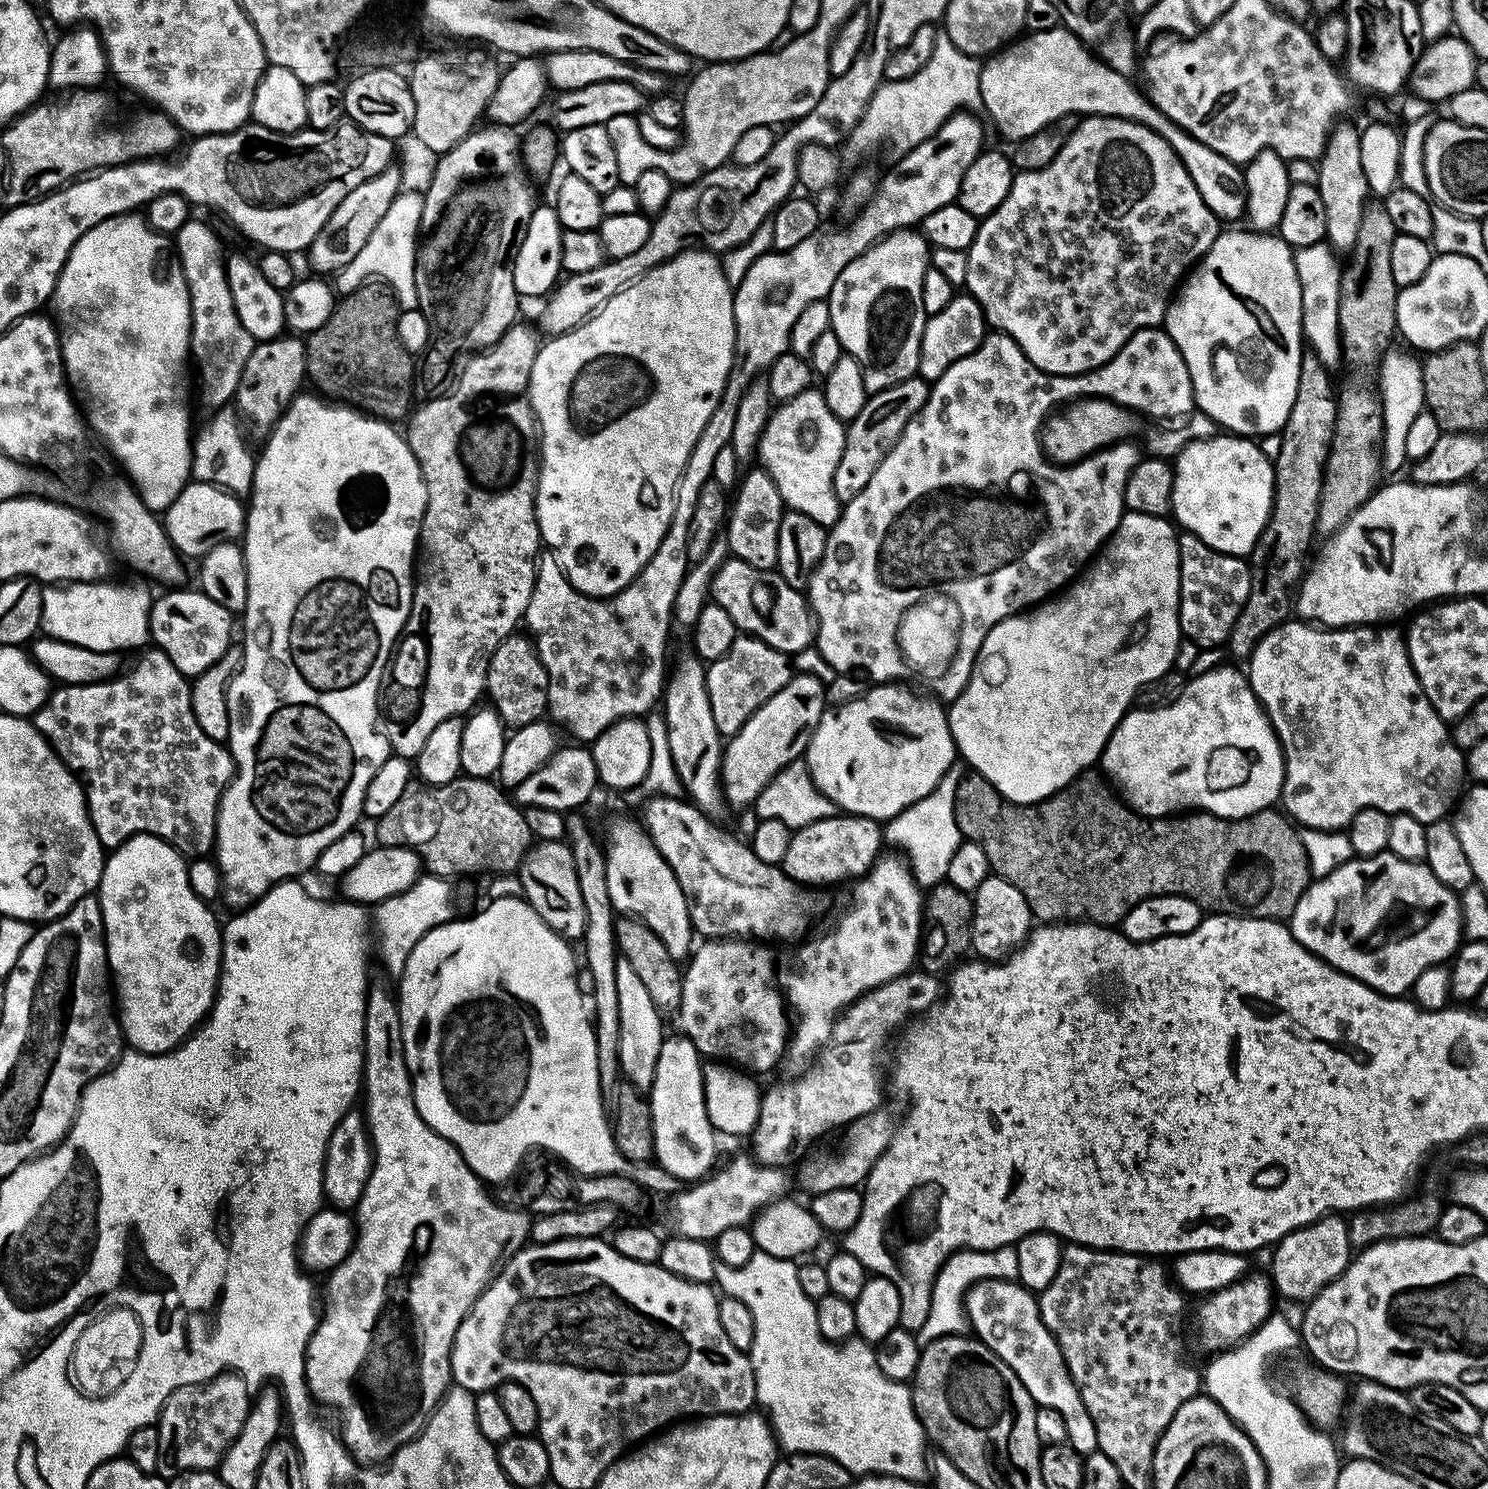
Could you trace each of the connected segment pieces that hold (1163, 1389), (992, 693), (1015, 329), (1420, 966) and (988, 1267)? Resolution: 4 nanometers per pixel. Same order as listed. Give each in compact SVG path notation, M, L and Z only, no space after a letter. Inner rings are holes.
M1069 1243L1063 1249L1060 1257L1060 1269L1054 1282L1050 1282L1050 1286L1046 1286L1038 1296L1040 1317L1052 1336L1056 1337L1068 1372L1078 1386L1080 1397L1094 1422L1097 1449L1104 1452L1106 1458L1118 1456L1118 1462L1152 1462L1152 1459L1156 1457L1156 1444L1160 1440L1161 1434L1170 1426L1174 1414L1178 1414L1178 1410L1187 1400L1196 1399L1202 1388L1201 1369L1199 1367L1191 1368L1190 1365L1180 1361L1180 1344L1176 1341L1175 1334L1172 1333L1172 1327L1175 1326L1176 1319L1179 1318L1180 1311L1184 1308L1183 1298L1185 1299L1185 1297L1182 1295L1181 1289L1170 1279L1169 1273L1168 1276L1164 1273L1164 1268L1160 1264L1163 1263L1159 1259L1141 1256L1135 1252L1110 1252L1099 1248L1083 1248L1080 1244Z
M1125 511L1120 518L1116 531L1108 537L1106 547L1091 561L1087 570L1081 571L1079 577L1067 585L1059 594L1043 601L1031 610L1016 613L1006 618L986 634L982 646L967 673L968 685L964 693L947 709L948 725L956 751L969 764L977 776L986 778L1001 792L1006 799L1015 804L1029 804L1044 800L1064 785L1069 784L1081 771L1089 767L1088 760L1097 759L1103 753L1105 743L1112 736L1112 731L1120 725L1125 712L1133 707L1139 690L1150 682L1162 678L1173 671L1176 651L1182 645L1180 634L1180 545L1178 532L1169 521L1161 516L1146 516L1137 512Z
M1085 115L1078 127L1074 130L1074 134L1070 134L1070 138L1066 142L1066 146L1062 146L1062 150L1058 150L1058 158L1054 158L1054 162L1050 162L1050 166L1046 166L1037 172L1021 172L1017 171L1012 178L1012 185L1006 194L1006 198L1001 202L989 216L983 217L979 221L979 228L972 245L967 249L968 265L966 266L966 288L967 291L980 303L980 308L984 312L984 319L997 332L1003 332L1022 350L1022 354L1026 354L1026 358L1030 358L1030 362L1034 362L1034 366L1038 366L1038 370L1050 373L1051 376L1082 376L1086 372L1092 372L1095 368L1102 367L1106 362L1110 362L1114 358L1114 354L1118 354L1118 350L1122 350L1122 346L1126 346L1128 340L1088 340L1088 342L1044 342L1038 340L1038 326L1044 326L1044 334L1042 336L1052 336L1050 332L1050 318L1040 320L1040 322L1030 322L1032 318L1028 318L1028 308L1030 304L1026 304L1026 300L1030 302L1030 298L1026 298L1026 290L1018 292L1020 296L1016 296L1014 286L1022 286L1024 284L1038 284L1040 292L1044 292L1042 296L1050 296L1052 286L1044 290L1044 284L1048 284L1046 280L1050 280L1052 284L1060 284L1060 290L1064 290L1062 286L1068 286L1066 290L1074 290L1074 306L1078 302L1090 302L1092 294L1092 310L1096 308L1096 312L1161 312L1168 310L1170 301L1162 298L1160 292L1171 292L1170 286L1178 286L1174 283L1174 278L1178 278L1178 274L1186 274L1199 260L1205 256L1210 250L1210 246L1216 241L1217 236L1222 231L1221 221L1210 210L1210 206L1206 206L1206 202L1202 198L1202 194L1198 194L1198 186L1194 186L1194 182L1190 178L1190 174L1186 170L1186 166L1180 161L1175 150L1163 140L1157 132L1152 132L1144 124L1138 124L1135 120L1119 120L1117 116L1089 116Z
M1385 850L1379 856L1348 859L1343 864L1337 865L1328 875L1321 876L1315 882L1309 883L1308 888L1302 894L1302 898L1294 910L1294 914L1290 918L1290 927L1294 938L1307 952L1314 953L1315 956L1325 960L1332 968L1337 968L1339 972L1345 972L1347 976L1352 976L1353 979L1362 981L1376 992L1400 998L1411 989L1412 983L1425 970L1443 965L1460 947L1462 943L1461 901L1458 899L1457 893L1451 892L1446 886L1442 886L1442 882L1438 882L1438 878L1434 878L1434 874L1429 870L1427 863L1403 860L1395 856L1393 852ZM1344 920L1356 920L1356 952L1352 952L1352 956L1348 956L1348 948L1344 948Z
M1015 1247L995 1248L993 1252L961 1250L954 1253L940 1267L940 1273L936 1275L936 1281L932 1284L932 1305L928 1311L927 1331L932 1332L933 1337L959 1333L964 1298L973 1284L981 1280L1016 1277L1019 1277L1019 1272Z

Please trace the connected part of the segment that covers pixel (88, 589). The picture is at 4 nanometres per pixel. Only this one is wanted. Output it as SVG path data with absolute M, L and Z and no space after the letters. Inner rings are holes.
M68 582L63 586L48 586L43 589L42 628L51 639L65 640L90 650L119 653L120 648L136 648L149 643L148 613L153 597L144 588L127 588L124 584L104 584L108 582Z

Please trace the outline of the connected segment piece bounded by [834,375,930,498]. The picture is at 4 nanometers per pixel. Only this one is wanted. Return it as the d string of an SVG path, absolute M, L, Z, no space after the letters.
M919 375L898 382L889 388L881 388L869 395L862 410L847 425L844 433L842 458L838 458L838 470L834 470L834 494L841 498L857 496L866 490L866 482L874 478L874 470L883 462L884 456L894 445L902 430L918 414L918 410L928 400L930 384Z

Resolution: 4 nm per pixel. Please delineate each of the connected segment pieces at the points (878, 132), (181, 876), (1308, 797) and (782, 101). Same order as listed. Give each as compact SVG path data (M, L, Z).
M946 34L937 35L930 62L926 62L918 74L905 80L881 83L877 88L858 126L848 135L846 147L849 154L868 156L879 148L885 148L892 162L910 154L922 142L931 140L952 116L980 104L981 67L977 57L967 56L958 50Z
M143 834L132 836L125 840L118 848L111 849L110 855L104 861L104 873L100 879L98 899L102 918L104 919L104 942L108 945L108 971L111 983L114 985L114 1000L118 1005L118 1019L123 1039L129 1049L144 1052L149 1057L158 1056L179 1048L212 1011L212 1004L216 1001L216 990L220 978L220 949L222 947L222 928L212 917L212 912L207 903L196 895L188 879L188 864L185 857L181 856L171 844L159 840L157 836Z
M1292 618L1265 634L1256 644L1252 655L1247 657L1248 687L1259 698L1264 713L1267 714L1268 720L1272 723L1272 728L1280 740L1280 749L1284 751L1282 808L1297 825L1324 832L1344 830L1362 809L1377 808L1389 814L1409 816L1419 824L1427 826L1435 820L1445 819L1457 807L1458 801L1465 791L1465 753L1455 744L1450 735L1449 725L1436 713L1434 706L1430 706L1430 702L1422 690L1408 657L1408 642L1405 633L1401 629L1399 632L1396 628L1388 627L1392 626L1349 626L1321 630L1311 623Z
M750 56L745 60L712 62L701 68L704 69L682 92L685 144L680 149L661 150L648 145L633 117L610 118L606 127L610 142L614 142L614 154L618 154L618 174L622 184L635 186L646 170L664 172L673 182L698 180L703 173L729 163L738 138L742 138L746 130L754 130L754 126L784 126L806 115L806 108L802 108L800 102L790 108L786 92L782 92L782 86L768 76L768 68L752 68Z

